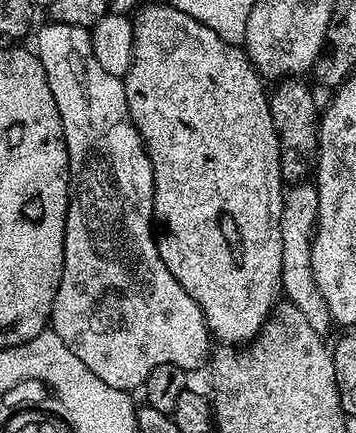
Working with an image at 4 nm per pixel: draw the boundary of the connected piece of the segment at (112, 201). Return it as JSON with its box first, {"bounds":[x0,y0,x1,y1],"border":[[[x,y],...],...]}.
{"bounds":[35,20,211,391],"border":[[[50,20],[48,24],[43,26],[41,30],[39,30],[40,28],[36,30],[38,33],[35,52],[38,59],[43,63],[43,71],[47,75],[51,95],[55,95],[55,103],[63,123],[71,182],[69,210],[65,216],[63,279],[59,283],[59,291],[53,300],[51,329],[52,332],[59,335],[59,339],[63,339],[63,343],[67,343],[67,347],[71,347],[71,351],[75,351],[75,355],[79,355],[79,359],[83,359],[83,363],[87,363],[87,367],[91,367],[91,371],[95,371],[95,375],[99,375],[99,379],[103,379],[103,383],[111,383],[111,387],[126,391],[140,390],[144,386],[147,375],[151,375],[151,371],[163,363],[171,363],[186,371],[199,368],[204,361],[206,364],[211,353],[211,344],[209,345],[211,334],[208,327],[205,326],[203,311],[197,306],[195,299],[191,299],[191,295],[187,295],[187,291],[183,291],[183,287],[175,279],[175,275],[171,275],[171,271],[167,271],[167,267],[157,250],[153,219],[153,168],[145,145],[142,143],[140,135],[137,134],[136,127],[133,126],[133,120],[129,118],[124,80],[111,75],[108,71],[103,71],[103,67],[99,67],[99,59],[93,57],[93,48],[89,38],[90,30],[86,26],[72,25],[55,20]]]}

